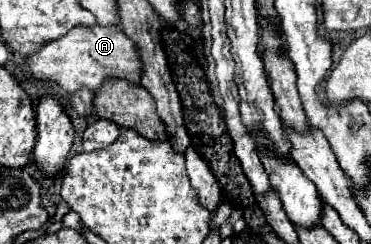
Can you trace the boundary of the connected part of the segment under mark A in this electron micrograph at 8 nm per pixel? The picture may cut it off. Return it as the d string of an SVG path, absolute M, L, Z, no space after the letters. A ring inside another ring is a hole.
M75 26L65 36L45 42L37 52L27 56L25 68L37 80L53 82L67 92L75 92L81 86L97 90L105 78L119 76L129 82L139 84L141 62L135 50L135 44L125 36L119 26Z

